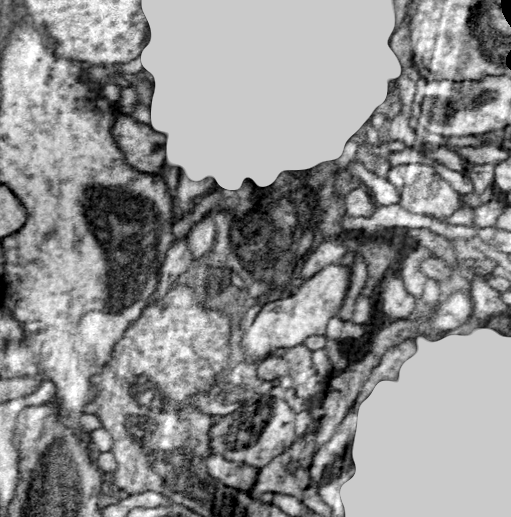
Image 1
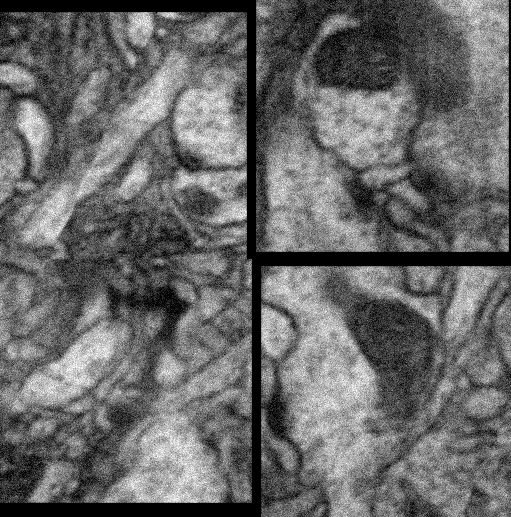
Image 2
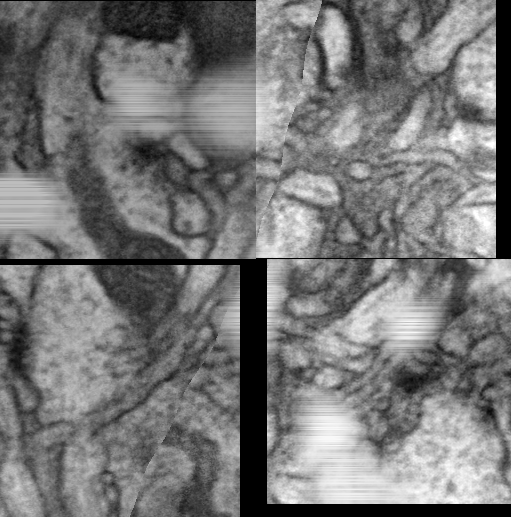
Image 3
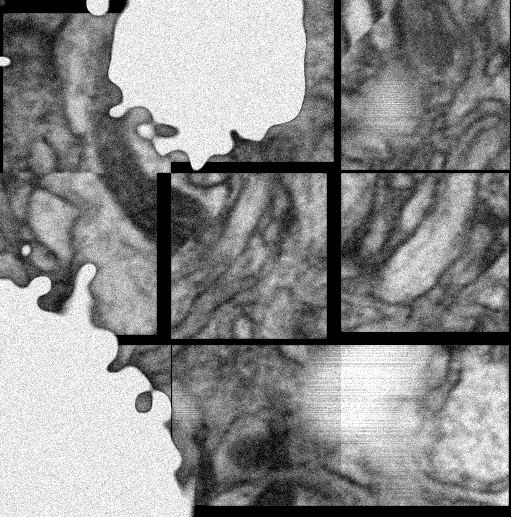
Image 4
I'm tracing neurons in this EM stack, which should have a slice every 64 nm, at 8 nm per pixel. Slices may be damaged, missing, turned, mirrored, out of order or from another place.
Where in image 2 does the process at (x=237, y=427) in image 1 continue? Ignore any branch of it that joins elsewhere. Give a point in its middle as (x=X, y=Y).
(x=23, y=497)

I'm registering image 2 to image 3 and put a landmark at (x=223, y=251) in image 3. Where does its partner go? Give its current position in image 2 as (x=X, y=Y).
(x=459, y=308)

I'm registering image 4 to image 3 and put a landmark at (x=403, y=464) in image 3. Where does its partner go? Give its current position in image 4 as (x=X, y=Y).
(x=447, y=421)

